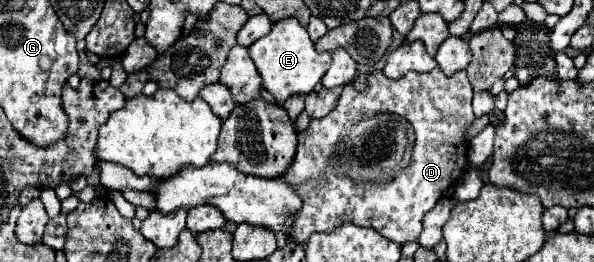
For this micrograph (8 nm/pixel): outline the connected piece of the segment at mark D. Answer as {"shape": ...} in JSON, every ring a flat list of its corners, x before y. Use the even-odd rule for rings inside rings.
{"shape":[[433,68,425,74,409,72,399,80,389,80,381,70,371,70,367,72,363,90,357,90,353,82,345,84,335,110,331,110,325,118,311,120,309,128,299,134,291,168,281,174,281,180,285,180,303,198,301,210,291,216,293,222,289,238,305,244,313,232,329,232,341,228,343,224,355,224,375,228,381,236,397,244,415,242,421,234,423,216,469,168,465,130,475,120,471,100,473,90,467,74,457,72,453,76,445,76,441,68],[379,112,393,112,411,122,417,140,413,144,413,160,409,168,401,170,399,178,387,184,357,184,345,176,339,176,339,184,327,184,335,172,329,158,339,140,345,138,347,130,357,124,363,114,373,116]]}

